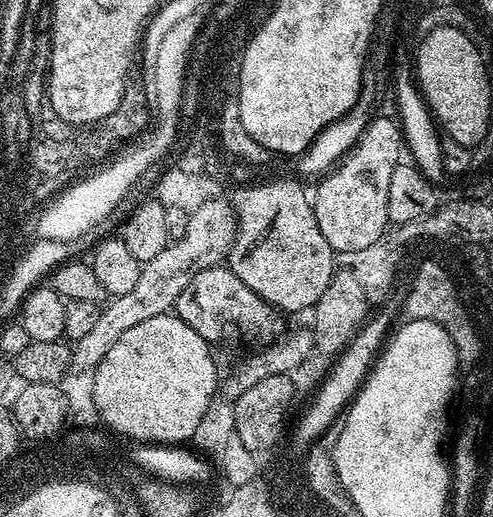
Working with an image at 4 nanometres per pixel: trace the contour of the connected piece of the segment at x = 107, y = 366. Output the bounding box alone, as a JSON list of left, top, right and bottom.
[90,313,218,444]

